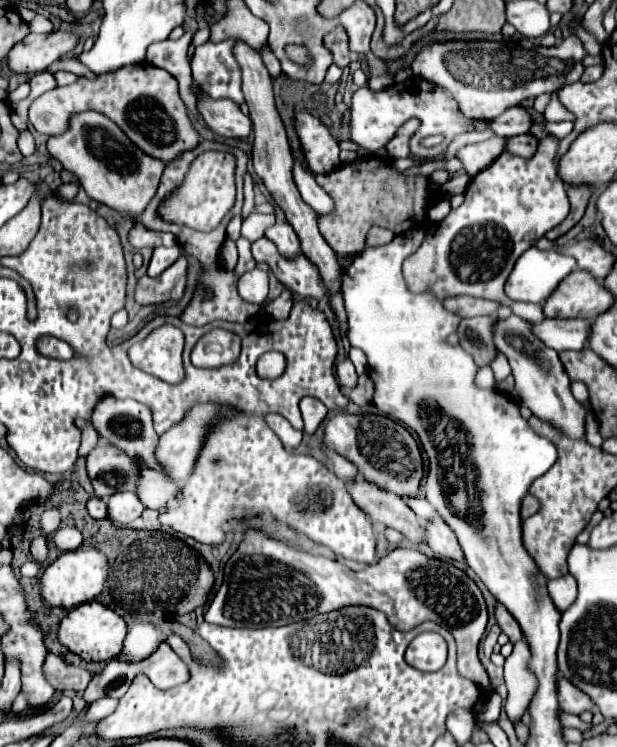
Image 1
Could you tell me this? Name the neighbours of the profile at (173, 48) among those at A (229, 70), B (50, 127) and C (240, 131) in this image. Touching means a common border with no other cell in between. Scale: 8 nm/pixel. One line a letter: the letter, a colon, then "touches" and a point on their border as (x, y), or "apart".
A: touches (190, 71)
B: touches (178, 85)
C: touches (197, 107)

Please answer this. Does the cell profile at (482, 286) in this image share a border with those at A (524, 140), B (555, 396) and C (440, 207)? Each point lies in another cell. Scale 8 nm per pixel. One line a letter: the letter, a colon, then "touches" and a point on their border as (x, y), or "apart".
A: touches (521, 157)
B: touches (521, 318)
C: touches (443, 218)

